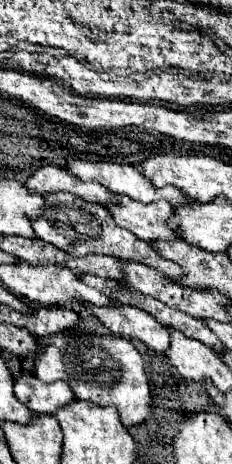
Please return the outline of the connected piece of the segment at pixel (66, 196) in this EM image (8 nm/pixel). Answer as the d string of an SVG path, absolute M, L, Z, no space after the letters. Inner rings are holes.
M54 193L54 195L48 195L46 201L48 201L48 205L46 205L44 215L32 225L38 239L52 243L58 249L62 249L70 255L76 255L76 257L84 257L84 255L92 255L92 253L94 255L112 255L112 257L120 257L124 261L136 261L136 263L156 267L170 279L184 277L184 271L180 269L180 265L162 259L150 243L144 243L144 241L136 239L128 229L118 227L116 221L112 221L110 211L104 209L102 205L88 203L70 193Z

